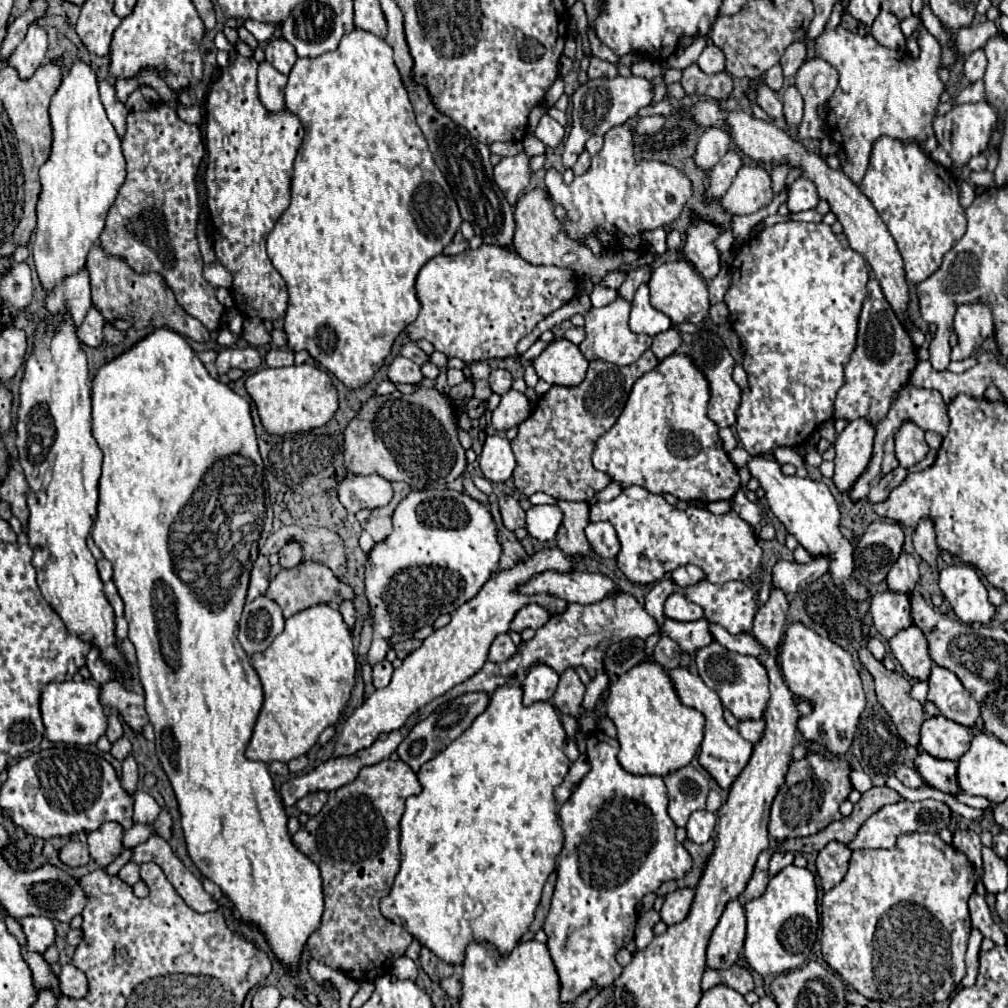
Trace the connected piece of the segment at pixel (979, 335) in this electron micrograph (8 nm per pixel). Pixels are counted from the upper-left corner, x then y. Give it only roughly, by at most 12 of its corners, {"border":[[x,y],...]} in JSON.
{"border":[[963,304],[955,314],[957,346],[965,360],[993,334],[985,304]]}

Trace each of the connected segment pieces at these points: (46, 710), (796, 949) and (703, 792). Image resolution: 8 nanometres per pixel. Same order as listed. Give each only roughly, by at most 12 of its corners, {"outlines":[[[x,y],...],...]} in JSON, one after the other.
{"outlines":[[[49,682],[41,718],[51,742],[95,744],[107,730],[99,686]],[[795,864],[745,904],[745,960],[799,968],[817,938],[817,884]],[[691,764],[665,774],[669,816],[705,810],[709,782]]]}

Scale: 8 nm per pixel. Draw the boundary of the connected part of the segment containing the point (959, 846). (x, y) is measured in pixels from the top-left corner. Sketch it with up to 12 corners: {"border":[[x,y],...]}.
{"border":[[973,830],[953,834],[953,848],[981,868],[981,840]]}

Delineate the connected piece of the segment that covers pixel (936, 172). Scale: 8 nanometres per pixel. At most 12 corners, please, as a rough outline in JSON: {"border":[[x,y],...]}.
{"border":[[877,140],[859,188],[927,280],[965,234],[959,188],[917,142]]}

